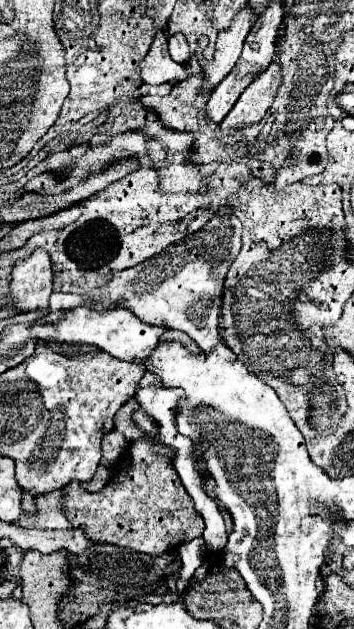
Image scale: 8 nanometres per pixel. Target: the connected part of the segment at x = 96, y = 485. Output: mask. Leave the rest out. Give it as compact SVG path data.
M101 463L101 465L97 467L95 477L93 477L91 481L87 481L87 483L81 483L81 487L87 489L87 491L91 491L91 493L95 493L95 491L101 491L107 483L109 483L109 469Z

